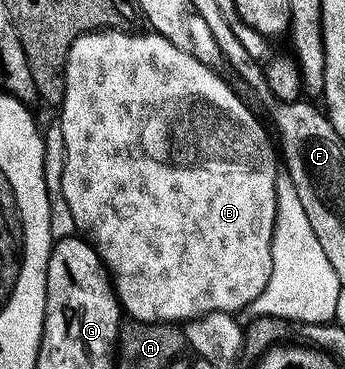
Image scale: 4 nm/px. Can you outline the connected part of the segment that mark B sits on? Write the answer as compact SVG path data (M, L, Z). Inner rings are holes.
M106 30L85 33L85 35L78 38L75 42L75 46L71 48L71 54L69 55L69 61L67 62L67 70L65 71L65 103L60 105L59 108L59 112L61 112L59 127L63 130L65 149L67 150L65 173L63 174L63 194L67 194L67 206L71 206L71 214L75 214L75 226L77 227L78 233L93 245L94 250L99 254L99 258L103 261L105 267L108 268L113 286L117 289L117 298L121 301L121 307L130 317L132 317L132 319L142 320L148 324L175 324L181 326L188 321L198 320L200 316L210 316L216 312L227 312L230 314L241 312L245 307L251 306L251 304L263 294L263 290L267 289L267 284L271 281L272 242L276 230L277 214L276 190L277 178L279 175L279 152L275 147L274 139L272 142L269 138L270 129L268 127L265 129L264 126L261 125L260 118L257 117L235 93L233 93L232 86L224 80L224 75L222 75L220 71L213 71L201 62L196 61L195 58L189 54L185 54L179 50L178 47L173 46L171 42L163 36L158 36L156 34L148 34L149 36L132 36L131 33L123 31L124 30ZM199 100L213 100L213 126L211 126L211 130L213 130L213 140L209 140L209 142L203 140L203 150L197 150L197 148L199 148L199 140L197 140L199 132L197 132L197 130L201 128L199 120L197 120L197 118L195 118L195 120L193 120L193 118L185 120L185 114L189 114L193 102L199 102ZM175 136L181 138L181 140L179 140L179 142L183 142L181 146L175 144Z

